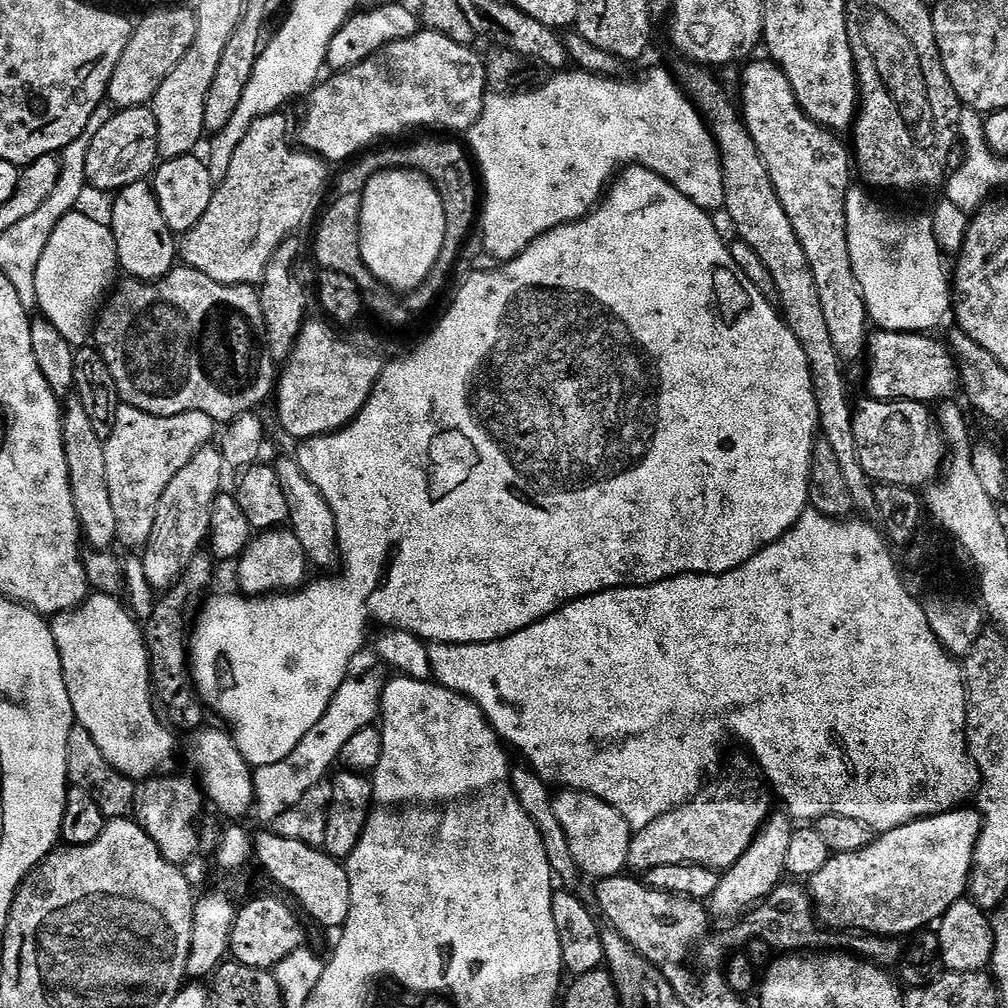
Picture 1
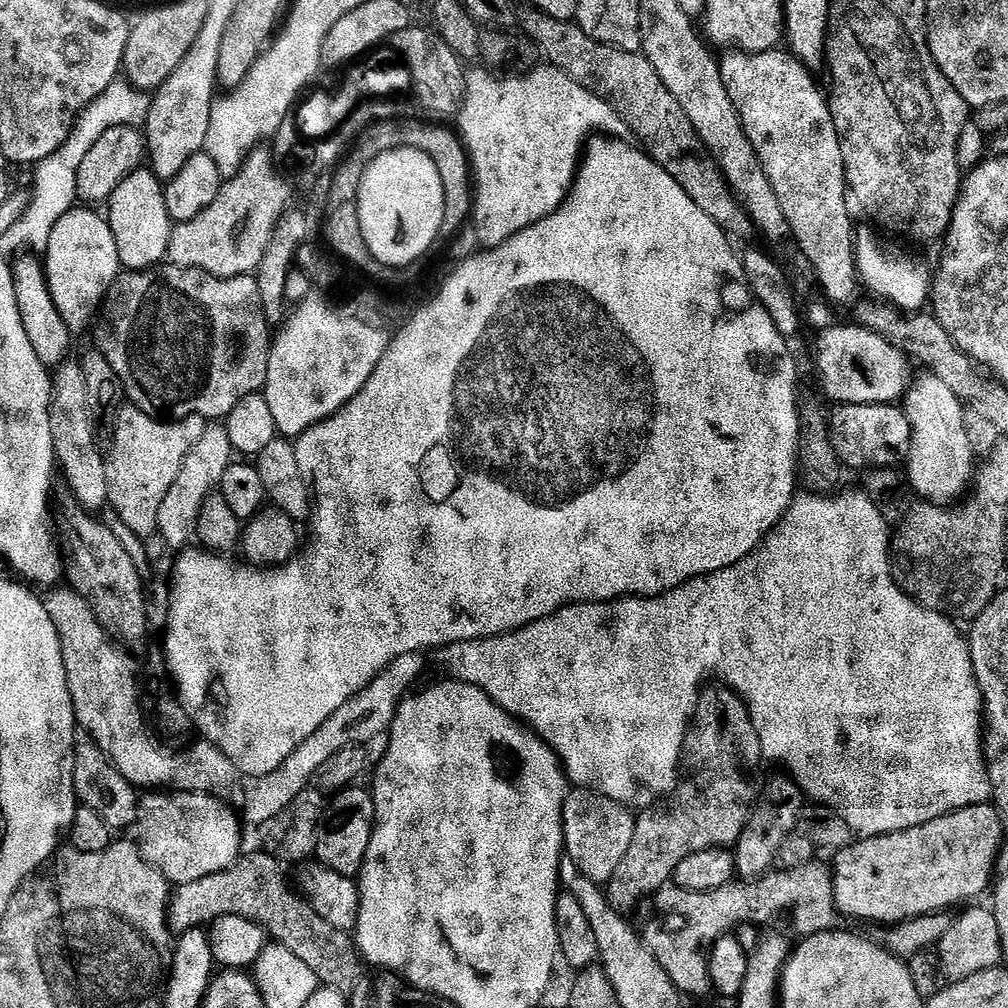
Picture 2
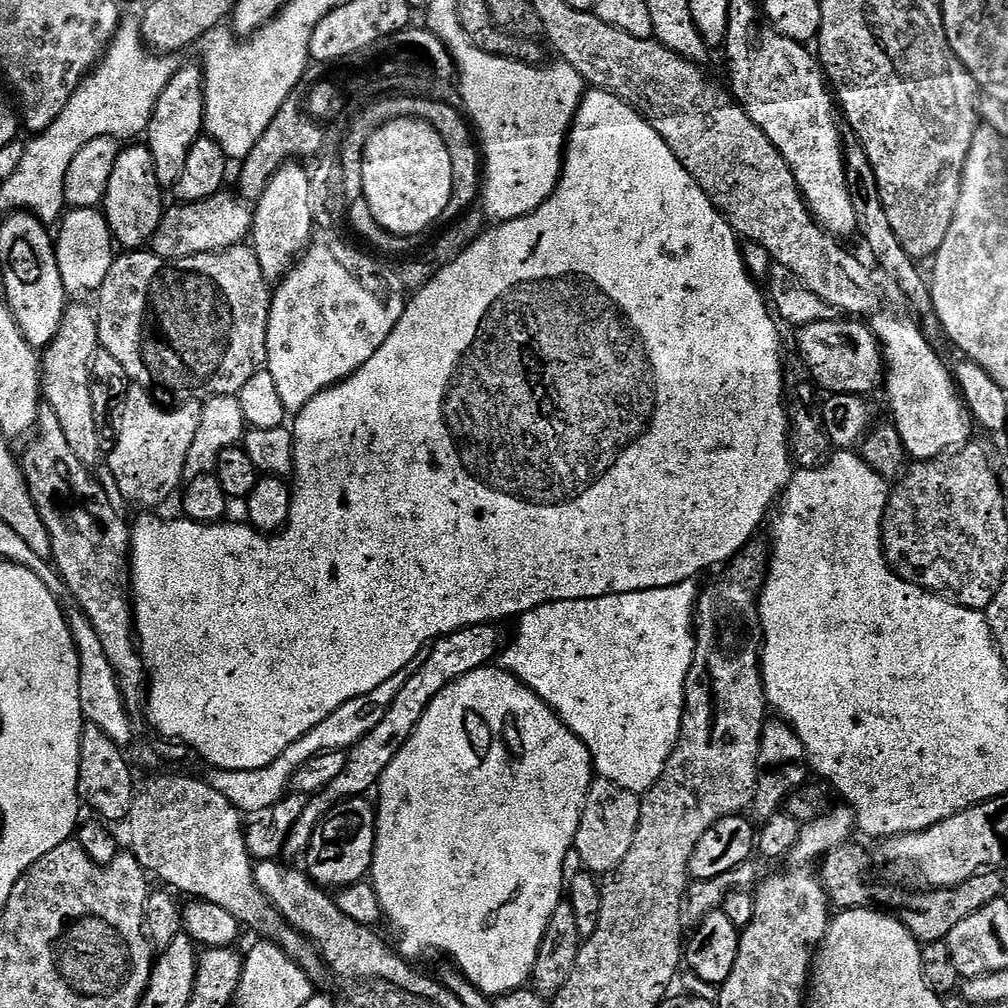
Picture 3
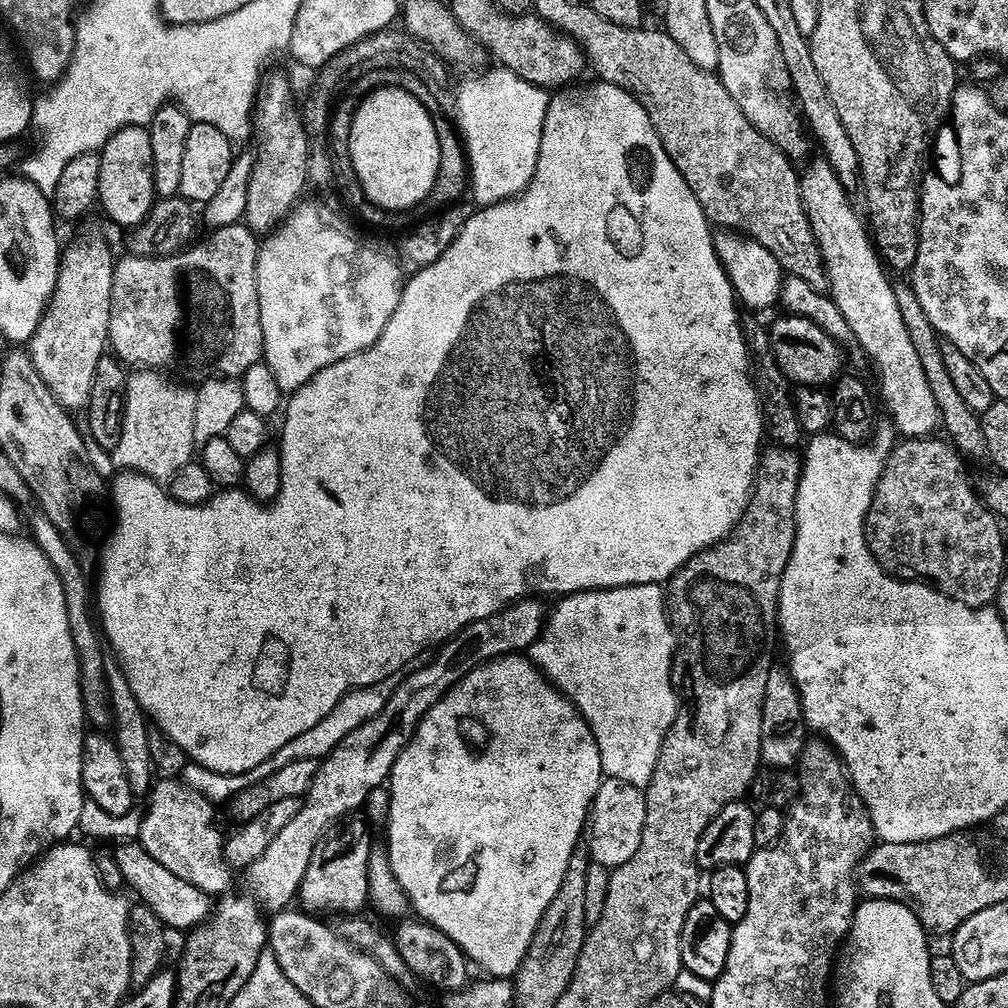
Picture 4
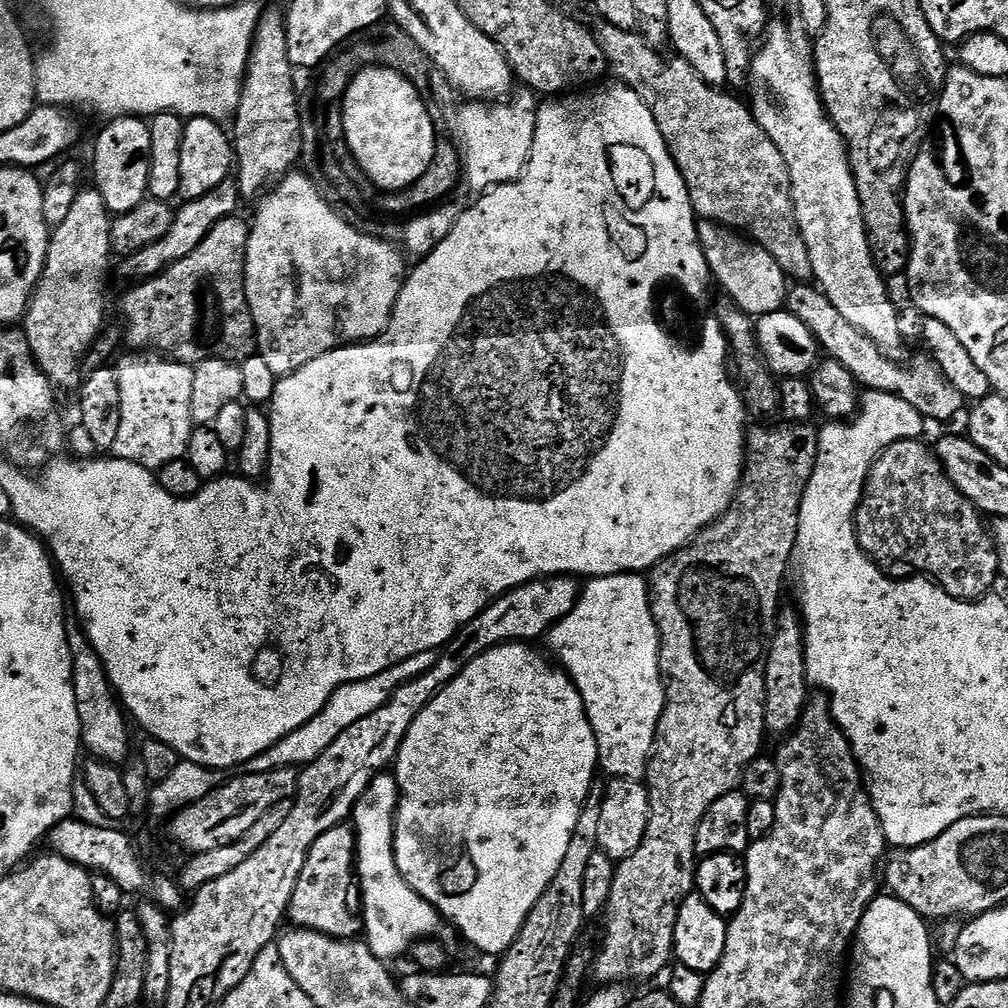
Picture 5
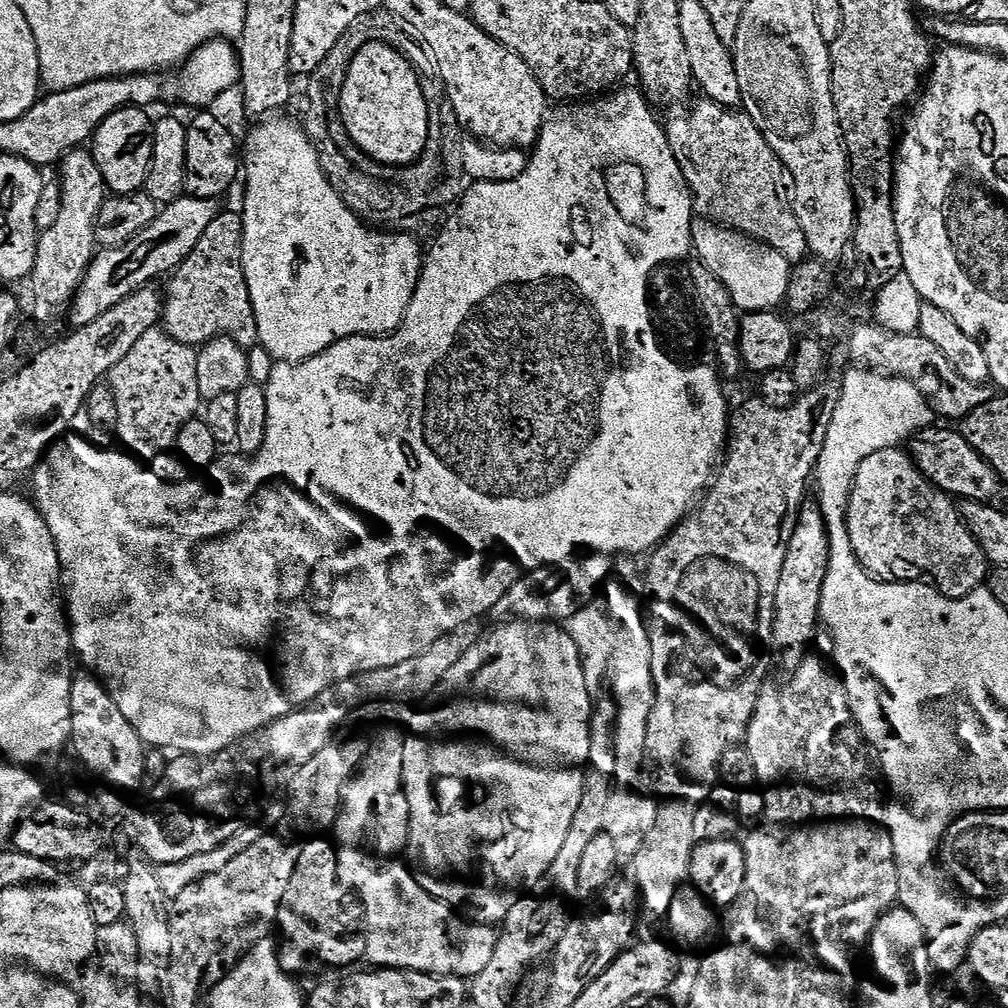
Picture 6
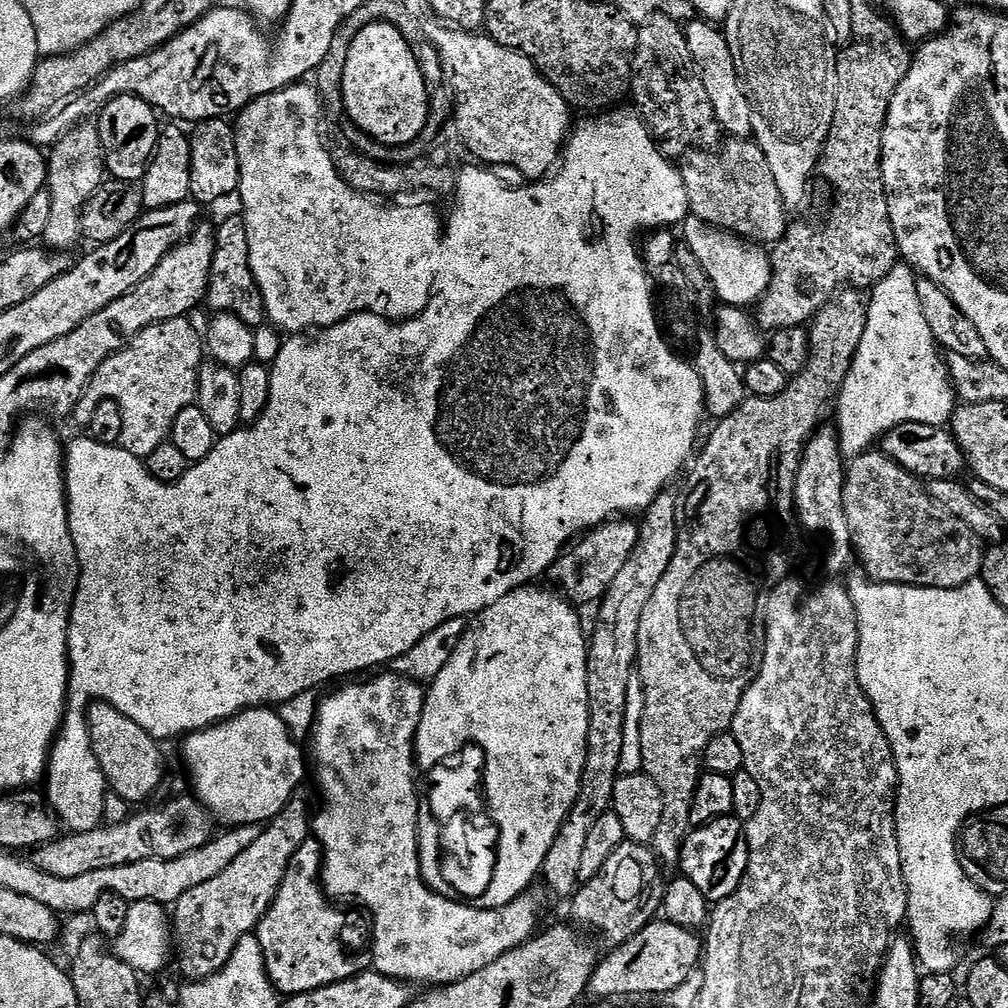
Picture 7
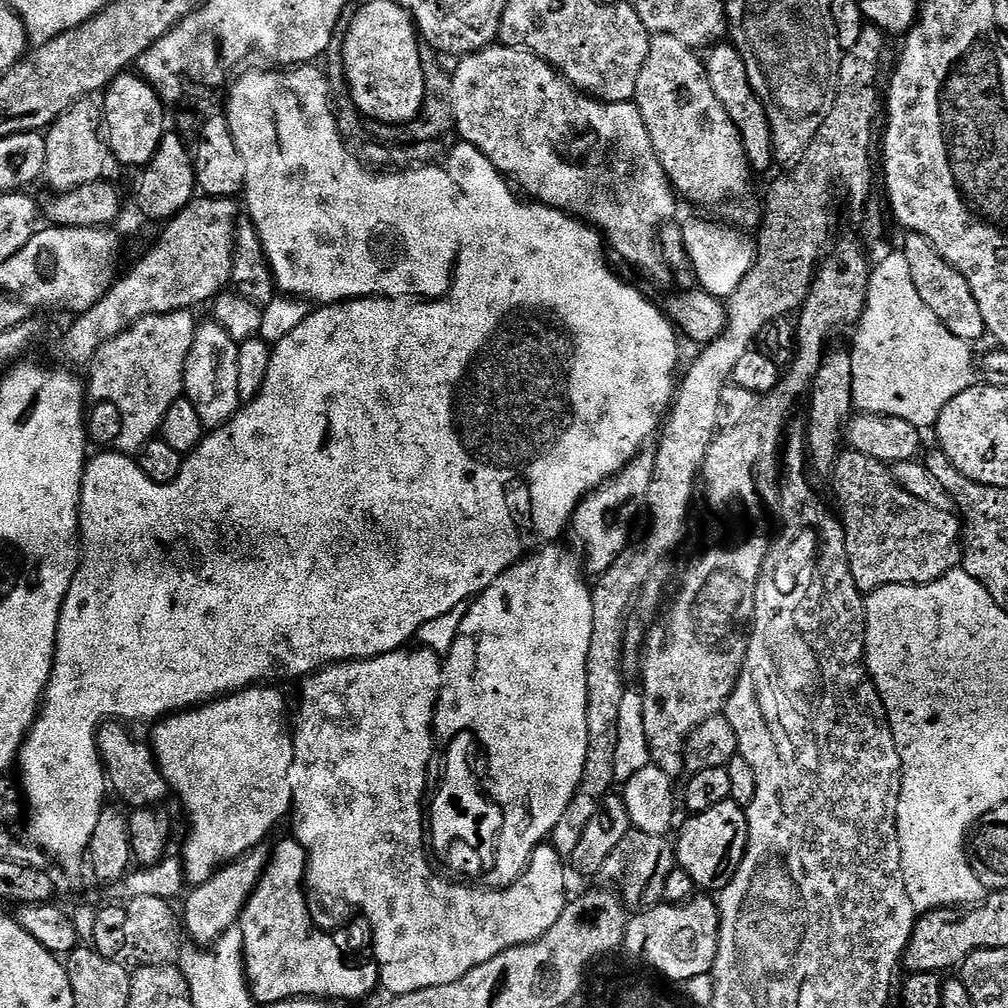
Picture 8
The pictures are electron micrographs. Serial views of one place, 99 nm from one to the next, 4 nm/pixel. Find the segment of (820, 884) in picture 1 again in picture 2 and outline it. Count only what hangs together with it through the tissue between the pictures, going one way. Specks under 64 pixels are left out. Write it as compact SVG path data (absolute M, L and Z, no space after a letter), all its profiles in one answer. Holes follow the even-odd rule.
M991 803L975 804L957 812L934 818L925 824L891 832L885 836L870 836L857 839L835 853L834 894L836 906L841 913L856 920L877 920L880 924L895 926L915 916L930 916L943 913L954 904L963 905L974 896L989 891L993 883L992 871L997 871L1000 845L1005 843L1006 821Z

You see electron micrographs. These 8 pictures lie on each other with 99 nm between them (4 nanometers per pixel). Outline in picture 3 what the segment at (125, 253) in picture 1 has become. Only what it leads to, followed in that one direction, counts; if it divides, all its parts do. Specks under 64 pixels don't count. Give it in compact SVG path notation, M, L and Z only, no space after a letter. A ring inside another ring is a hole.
M132 142L121 147L118 162L114 162L114 170L110 173L110 186L106 186L102 211L108 220L108 228L115 243L121 244L124 250L140 250L151 241L158 230L160 220L166 211L166 203L160 195L162 189L156 171L154 158L150 154L147 143Z

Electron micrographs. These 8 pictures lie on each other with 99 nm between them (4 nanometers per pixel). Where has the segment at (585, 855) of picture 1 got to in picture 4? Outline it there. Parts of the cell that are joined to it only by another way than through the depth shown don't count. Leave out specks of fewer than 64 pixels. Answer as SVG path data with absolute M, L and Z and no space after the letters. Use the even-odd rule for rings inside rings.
M605 779L588 811L586 825L586 852L593 865L615 870L638 854L638 846L642 846L642 830L646 826L647 801L647 795L641 789L621 780Z

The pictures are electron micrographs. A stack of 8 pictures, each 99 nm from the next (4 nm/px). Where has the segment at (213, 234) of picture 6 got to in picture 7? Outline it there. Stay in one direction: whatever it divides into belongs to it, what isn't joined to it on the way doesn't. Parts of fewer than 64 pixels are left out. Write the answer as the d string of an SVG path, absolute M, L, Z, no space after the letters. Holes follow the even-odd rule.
M243 215L226 217L221 222L220 228L218 224L215 234L216 249L212 273L208 279L206 304L212 307L213 313L232 312L255 330L265 323L266 313L260 287L250 268L250 242L246 234Z

